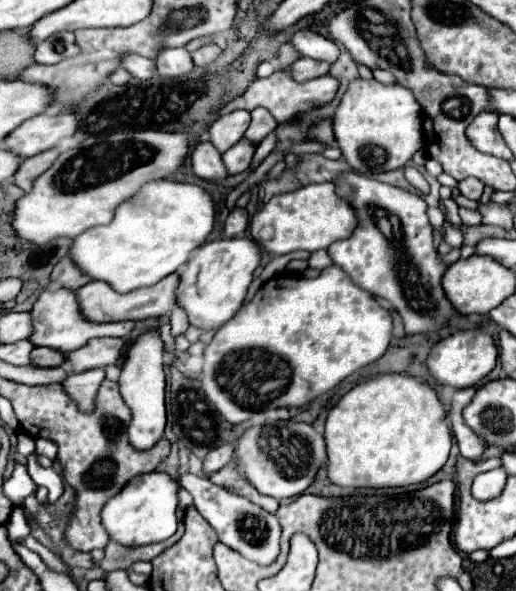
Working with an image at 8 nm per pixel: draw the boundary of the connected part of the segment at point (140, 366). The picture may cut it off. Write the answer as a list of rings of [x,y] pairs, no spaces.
[[[157,328],[141,332],[125,354],[119,376],[121,396],[131,408],[133,420],[129,424],[129,442],[137,450],[149,450],[161,436],[165,428],[165,372],[163,372],[163,340]]]

